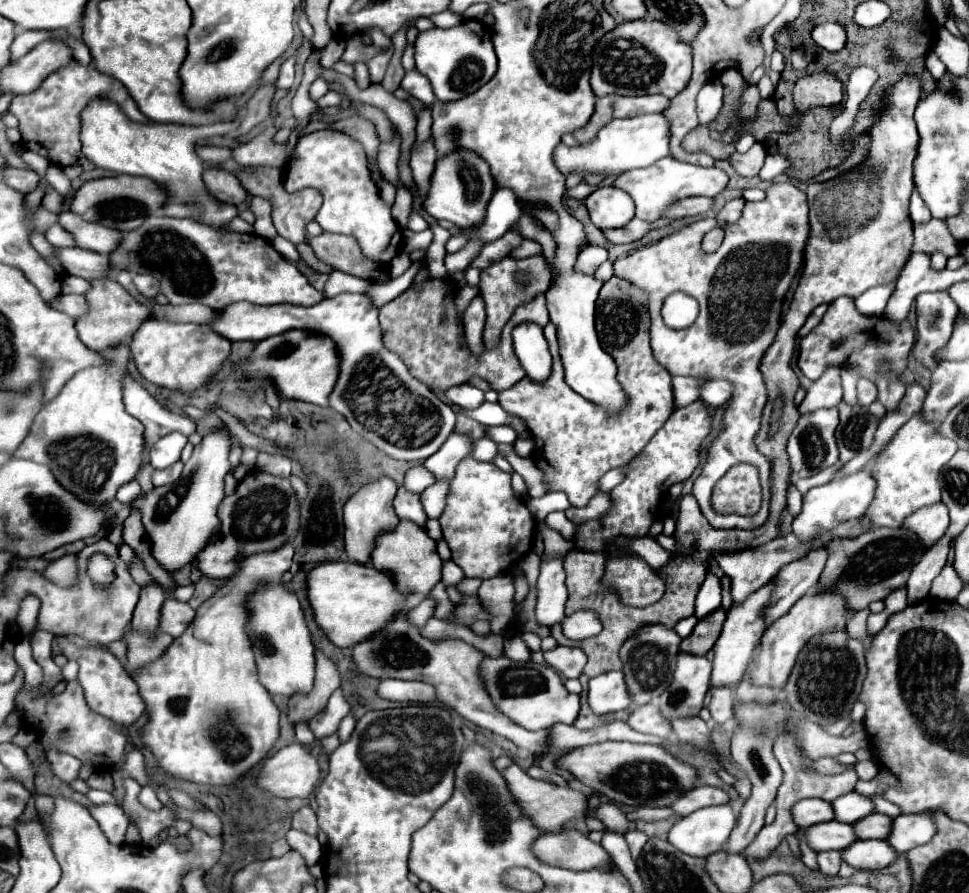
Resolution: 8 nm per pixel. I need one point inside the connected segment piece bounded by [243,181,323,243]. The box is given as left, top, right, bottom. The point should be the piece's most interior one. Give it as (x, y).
(289, 211)

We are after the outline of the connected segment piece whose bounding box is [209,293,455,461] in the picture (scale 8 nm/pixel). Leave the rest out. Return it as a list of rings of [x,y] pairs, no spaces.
[[[341,293],[311,307],[287,303],[261,307],[237,301],[227,305],[227,309],[217,311],[217,317],[209,323],[209,327],[229,341],[261,341],[295,327],[329,335],[337,343],[341,357],[341,375],[329,395],[329,405],[345,415],[349,425],[361,437],[385,451],[389,457],[425,461],[439,451],[455,429],[455,411],[429,391],[427,385],[417,381],[409,373],[407,365],[383,345],[377,315],[379,307],[369,301],[369,295]]]

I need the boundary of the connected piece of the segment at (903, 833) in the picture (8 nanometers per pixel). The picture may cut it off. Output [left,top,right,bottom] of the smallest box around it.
[887,809,937,853]

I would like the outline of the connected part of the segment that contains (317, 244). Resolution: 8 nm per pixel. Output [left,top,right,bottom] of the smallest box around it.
[311,233,389,281]

